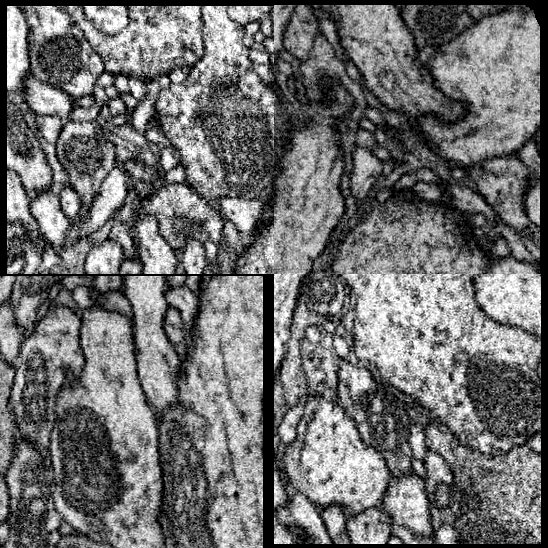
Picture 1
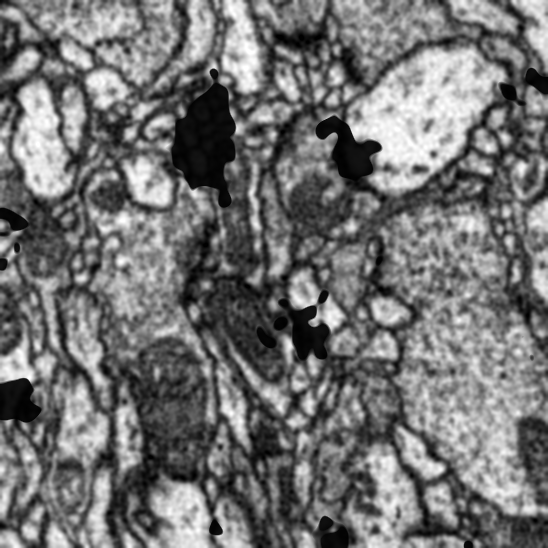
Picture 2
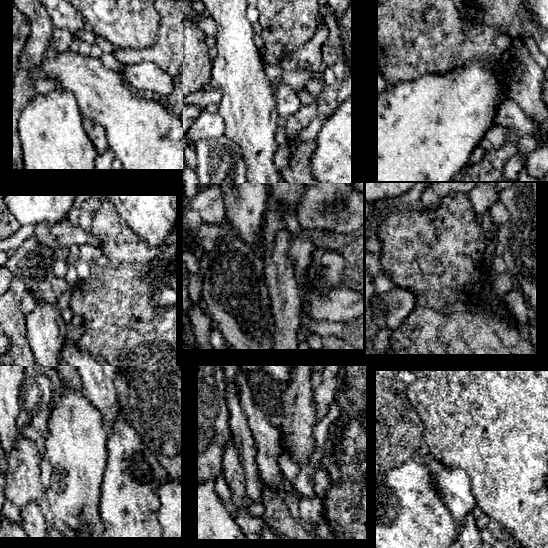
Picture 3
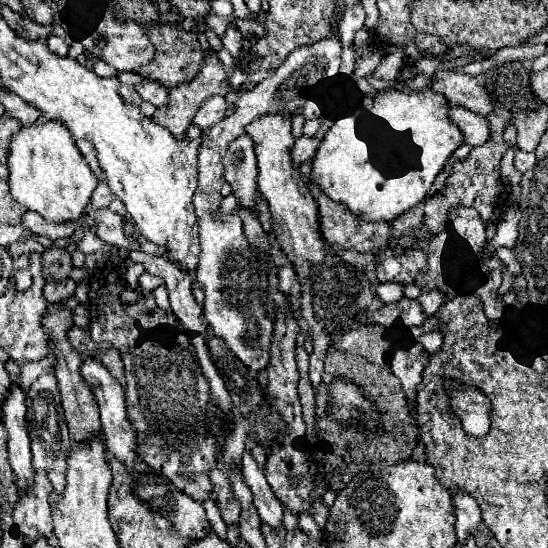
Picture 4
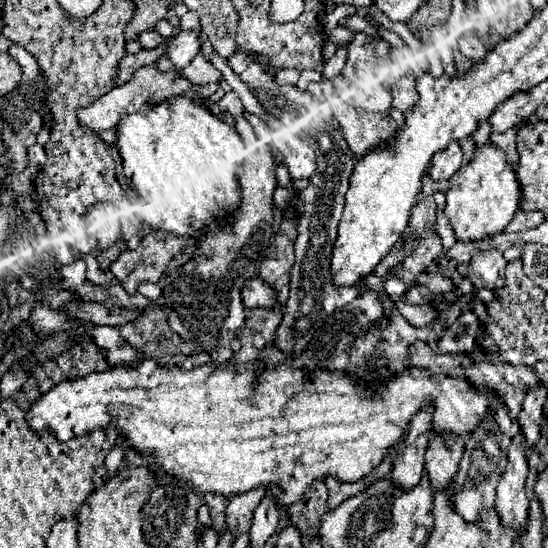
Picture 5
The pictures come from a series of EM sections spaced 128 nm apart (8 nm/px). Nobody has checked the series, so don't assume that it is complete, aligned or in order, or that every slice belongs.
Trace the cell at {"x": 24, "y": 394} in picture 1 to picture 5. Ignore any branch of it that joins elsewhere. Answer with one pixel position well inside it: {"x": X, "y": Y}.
{"x": 453, "y": 547}

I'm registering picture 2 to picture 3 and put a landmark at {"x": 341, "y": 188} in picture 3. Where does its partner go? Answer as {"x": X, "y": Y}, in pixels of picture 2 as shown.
{"x": 339, "y": 198}

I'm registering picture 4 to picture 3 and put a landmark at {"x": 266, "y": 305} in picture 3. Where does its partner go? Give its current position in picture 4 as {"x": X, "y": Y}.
{"x": 269, "y": 322}

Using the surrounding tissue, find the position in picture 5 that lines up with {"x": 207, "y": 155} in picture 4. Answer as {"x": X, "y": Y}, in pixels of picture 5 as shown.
{"x": 333, "y": 158}

